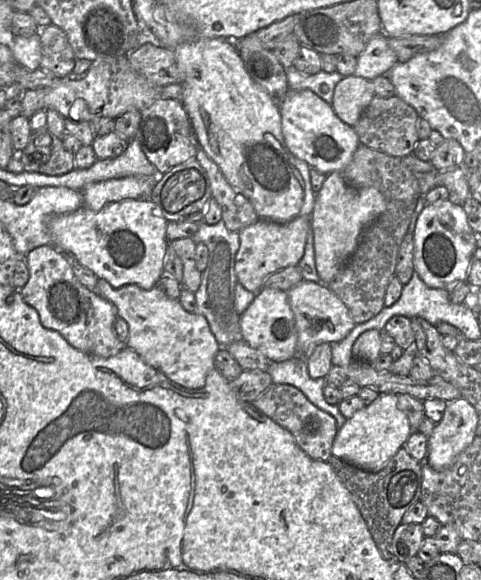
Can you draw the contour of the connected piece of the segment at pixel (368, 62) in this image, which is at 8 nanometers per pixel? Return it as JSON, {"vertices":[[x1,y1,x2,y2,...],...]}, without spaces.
{"vertices":[[381,32,371,38,358,56,353,75,371,81,387,74,396,63,397,57,388,45,388,37]]}

